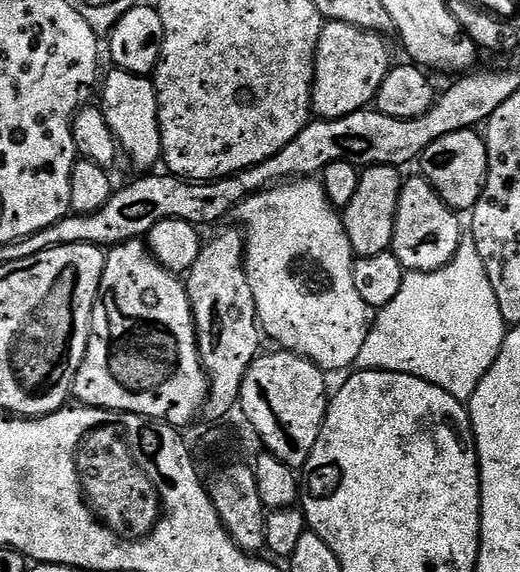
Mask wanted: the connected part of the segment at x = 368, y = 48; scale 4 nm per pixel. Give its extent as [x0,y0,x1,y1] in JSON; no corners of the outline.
[312,22,394,119]

